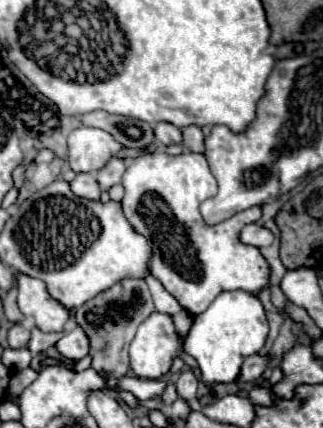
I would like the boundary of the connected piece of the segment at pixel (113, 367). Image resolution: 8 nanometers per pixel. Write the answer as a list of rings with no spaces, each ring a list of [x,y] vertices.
[[[124,277],[122,281],[118,281],[116,285],[112,285],[110,289],[106,289],[104,293],[96,295],[94,299],[90,299],[84,307],[80,307],[74,313],[74,321],[76,325],[80,325],[88,339],[90,339],[90,357],[92,357],[92,369],[106,377],[106,389],[114,391],[128,407],[136,409],[142,407],[144,403],[138,401],[130,391],[122,389],[118,383],[120,379],[130,371],[130,359],[128,359],[128,347],[130,341],[136,335],[138,325],[154,311],[154,303],[152,303],[152,295],[150,289],[146,285],[146,281],[134,279],[134,277]]]

